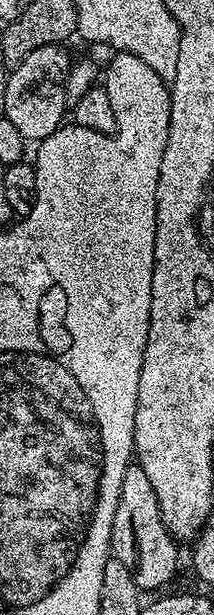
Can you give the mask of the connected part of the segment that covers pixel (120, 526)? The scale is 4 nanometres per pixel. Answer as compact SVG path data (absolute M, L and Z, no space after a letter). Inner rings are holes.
M129 465L126 477L122 481L120 504L114 513L114 529L112 530L111 554L122 565L130 569L130 577L134 577L141 592L159 592L176 575L177 540L172 538L162 521L162 513L158 509L158 497L154 493L154 485L150 485L150 477L138 465Z

